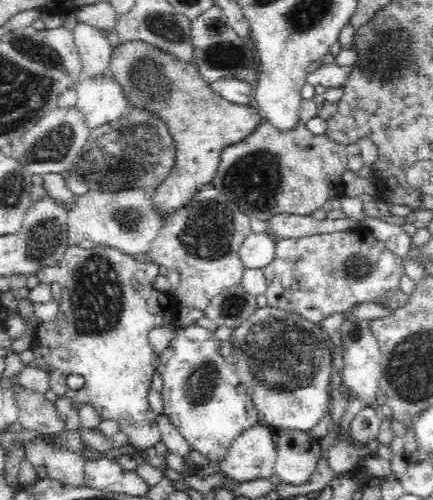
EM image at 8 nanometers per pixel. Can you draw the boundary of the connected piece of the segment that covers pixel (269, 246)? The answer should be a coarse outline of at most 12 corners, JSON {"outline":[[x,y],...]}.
{"outline":[[252,234],[240,248],[245,269],[264,269],[276,255],[276,240]]}

